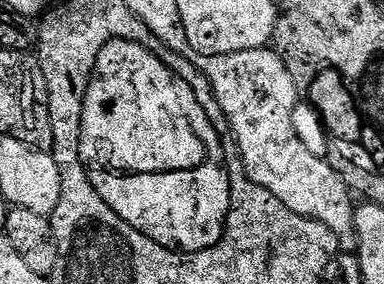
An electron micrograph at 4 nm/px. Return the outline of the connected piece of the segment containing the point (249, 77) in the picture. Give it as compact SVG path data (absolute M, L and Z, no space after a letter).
M273 48L198 57L196 63L230 124L227 126L240 147L246 174L264 187L264 191L272 191L288 211L322 221L340 243L353 242L356 201L352 190L329 160L317 157L298 138L294 108L298 105L300 90L292 83L288 67L284 67Z

